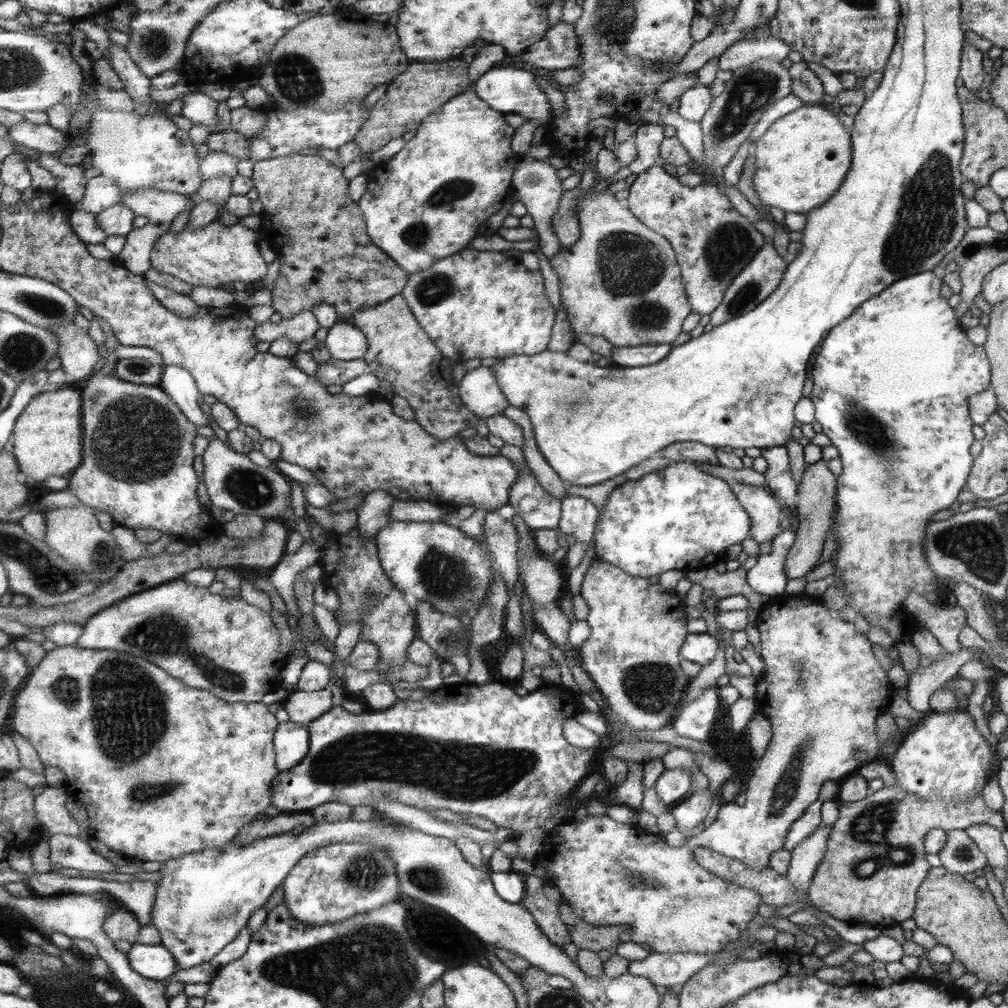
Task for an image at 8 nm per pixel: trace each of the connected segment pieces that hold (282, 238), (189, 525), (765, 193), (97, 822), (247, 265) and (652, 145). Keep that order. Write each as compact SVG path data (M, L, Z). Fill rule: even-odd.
M285 155L253 164L250 180L262 205L259 214L260 236L266 240L277 257L283 258L271 290L272 307L280 318L288 319L299 312L309 311L319 303L333 306L337 314L350 316L363 307L385 303L399 294L409 279L405 270L374 244L365 234L362 210L347 198L347 178L342 170L317 155Z
M95 373L84 384L87 386L83 392L83 400L85 400L85 420L83 420L83 464L79 466L77 472L73 472L69 478L67 488L77 497L81 499L84 504L90 505L97 510L108 512L114 519L116 525L126 526L131 530L138 528L150 528L158 530L160 533L167 533L173 535L177 540L185 540L193 543L201 543L202 540L212 539L217 533L221 533L221 523L215 521L210 516L209 510L201 508L197 504L195 498L195 486L197 486L197 474L195 469L191 468L193 462L193 438L195 438L196 426L193 426L183 413L177 408L177 405L161 390L158 386L138 385L129 383L126 380L121 380L115 377L113 373L99 377Z
M803 105L773 122L763 136L754 142L753 154L755 173L752 184L762 206L766 209L773 207L783 212L807 214L813 208L821 206L827 198L831 199L835 191L842 187L850 171L853 149L849 142L849 132L836 115L820 105Z
M77 646L58 647L49 652L43 662L31 670L18 699L15 700L12 715L12 729L31 741L45 768L57 767L65 774L67 794L86 805L89 828L92 837L103 842L109 849L121 855L142 862L165 862L171 858L199 852L211 847L223 847L231 843L244 824L255 819L255 814L263 813L272 804L271 785L278 775L273 752L273 732L277 720L265 708L265 704L239 703L222 700L213 693L190 688L178 678L171 677L164 669L149 661L115 650L83 649Z
M215 219L197 228L186 224L176 233L167 228L157 238L149 251L150 268L169 274L191 287L222 288L235 281L245 284L257 280L261 282L267 270L257 248L257 230L249 230L239 220L232 225L224 225Z
M644 123L637 127L633 135L637 158L627 168L630 174L639 175L647 168L659 163L659 146L664 140L663 127L655 123Z

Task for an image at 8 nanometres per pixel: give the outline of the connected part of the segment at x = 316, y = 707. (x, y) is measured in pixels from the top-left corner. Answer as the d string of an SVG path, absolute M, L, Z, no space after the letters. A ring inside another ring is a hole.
M329 688L313 693L292 690L283 703L283 708L289 721L306 727L309 722L332 707L331 698Z

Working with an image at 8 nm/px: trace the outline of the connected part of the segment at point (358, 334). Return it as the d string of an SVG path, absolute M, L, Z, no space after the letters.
M335 323L325 333L325 348L329 351L330 358L335 360L362 358L369 350L365 333L352 323Z

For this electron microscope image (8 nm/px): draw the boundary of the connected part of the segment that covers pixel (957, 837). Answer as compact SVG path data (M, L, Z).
M949 829L945 834L945 844L936 855L947 872L962 875L986 866L985 855L964 830Z

